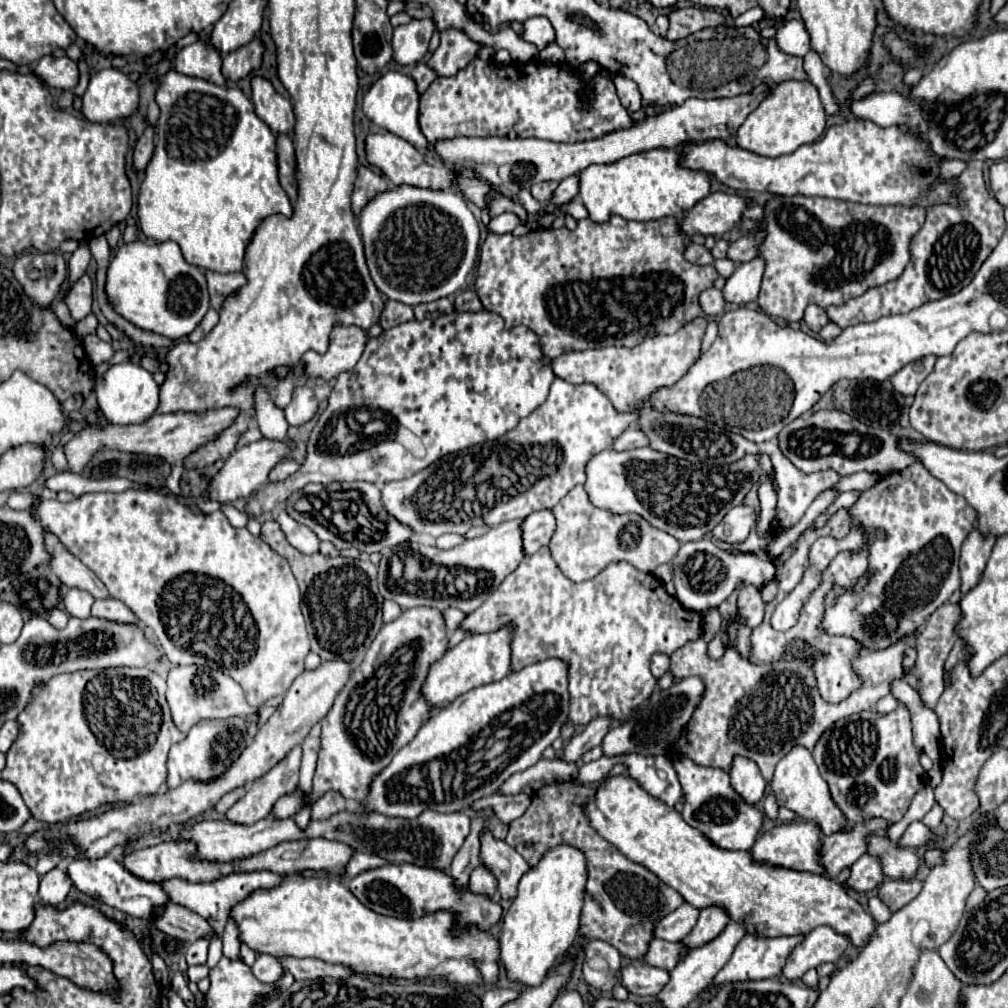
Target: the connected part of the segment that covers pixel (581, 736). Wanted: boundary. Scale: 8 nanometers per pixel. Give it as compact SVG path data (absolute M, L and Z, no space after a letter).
M596 717L590 725L586 725L586 729L582 733L578 733L570 739L570 743L562 749L562 753L558 757L568 763L578 763L578 759L582 759L582 755L586 751L600 745L600 741L604 739L604 735L610 729L610 723L612 723L610 717Z

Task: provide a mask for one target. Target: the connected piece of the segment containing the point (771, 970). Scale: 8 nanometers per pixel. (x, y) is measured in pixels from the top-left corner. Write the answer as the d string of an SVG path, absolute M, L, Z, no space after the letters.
M746 933L736 945L730 961L714 977L714 985L728 981L752 981L752 979L772 979L782 973L786 957L796 947L802 935L796 937L776 937L762 939Z

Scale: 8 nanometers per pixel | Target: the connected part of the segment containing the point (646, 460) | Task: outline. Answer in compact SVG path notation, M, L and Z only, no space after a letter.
M640 447L622 453L612 449L598 453L586 465L586 475L584 487L598 509L620 515L636 513L652 527L676 537L680 543L688 543L700 541L724 519L730 499L740 499L742 503L752 485L764 475L764 469L760 467L760 453L742 457L732 465L692 465L686 459Z

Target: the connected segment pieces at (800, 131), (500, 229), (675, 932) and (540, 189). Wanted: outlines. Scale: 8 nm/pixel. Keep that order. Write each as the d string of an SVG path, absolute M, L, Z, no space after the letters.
M810 79L782 81L770 95L748 115L744 125L736 133L738 147L762 157L780 157L794 153L798 147L814 143L826 129L826 111L818 89Z
M505 213L504 218L500 220L495 227L496 235L504 235L504 233L512 233L512 229L516 229L520 225L520 219L514 213Z
M688 903L680 905L676 911L668 913L664 919L660 919L656 923L654 937L664 939L664 941L682 941L692 931L692 927L696 925L698 913L700 911Z
M544 181L532 187L532 197L540 201L540 205L548 205L548 201L552 199L552 193L556 191L558 181Z

